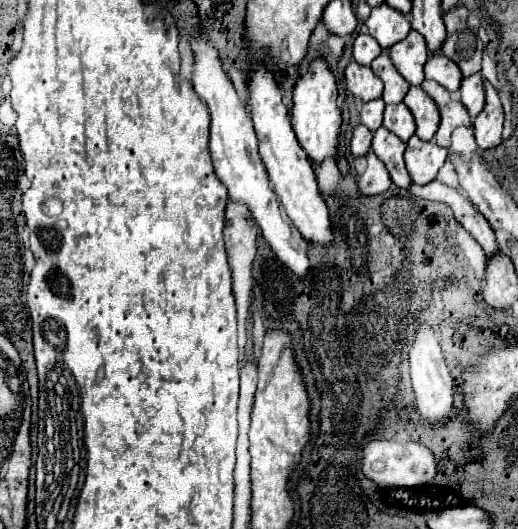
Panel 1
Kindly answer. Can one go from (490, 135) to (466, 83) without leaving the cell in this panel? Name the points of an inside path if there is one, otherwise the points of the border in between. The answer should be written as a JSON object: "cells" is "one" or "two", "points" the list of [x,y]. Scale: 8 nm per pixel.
{"cells":"two","points":[[472,121],[474,121],[474,119],[481,113],[481,110],[483,110],[483,108],[485,107],[485,89],[483,86],[484,79]]}

